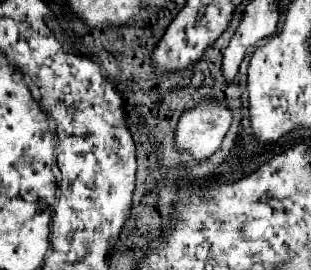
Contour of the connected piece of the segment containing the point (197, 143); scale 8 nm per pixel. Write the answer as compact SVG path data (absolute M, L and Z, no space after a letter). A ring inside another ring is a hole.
M205 98L193 110L183 112L175 130L175 148L201 164L221 146L229 126L229 108L221 102L209 102Z

